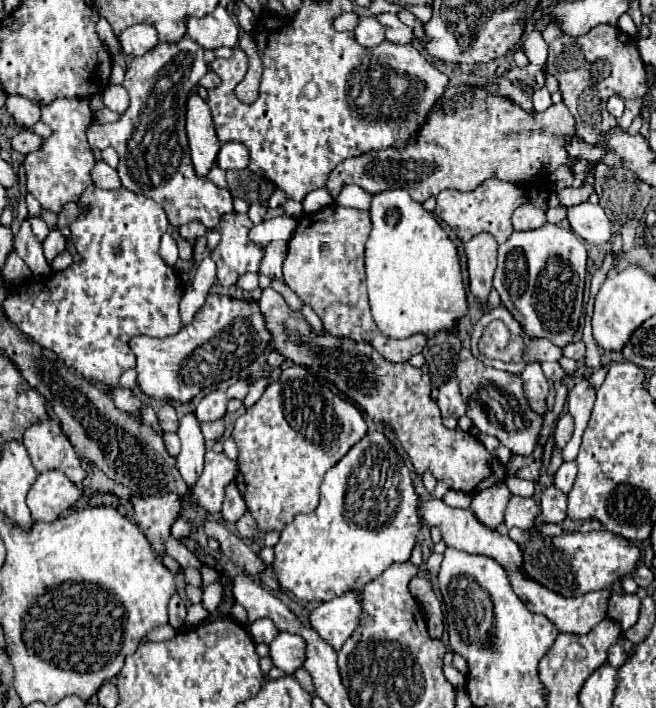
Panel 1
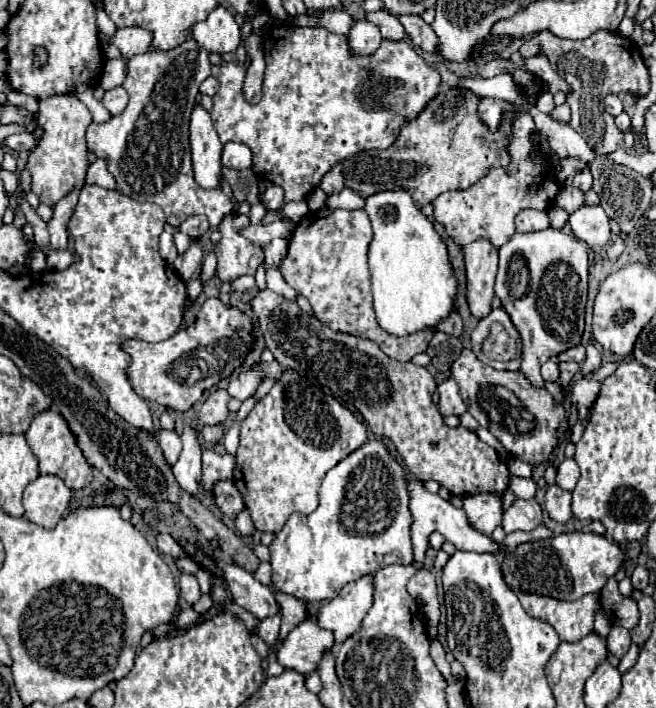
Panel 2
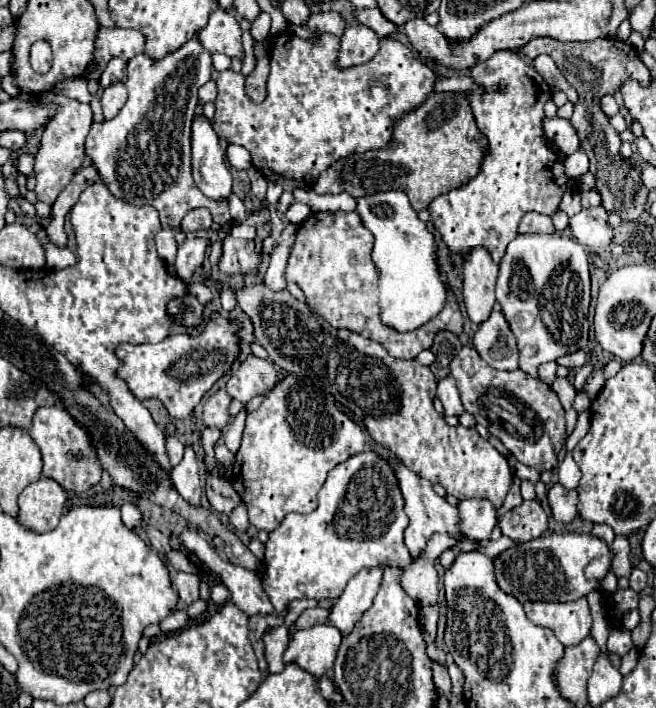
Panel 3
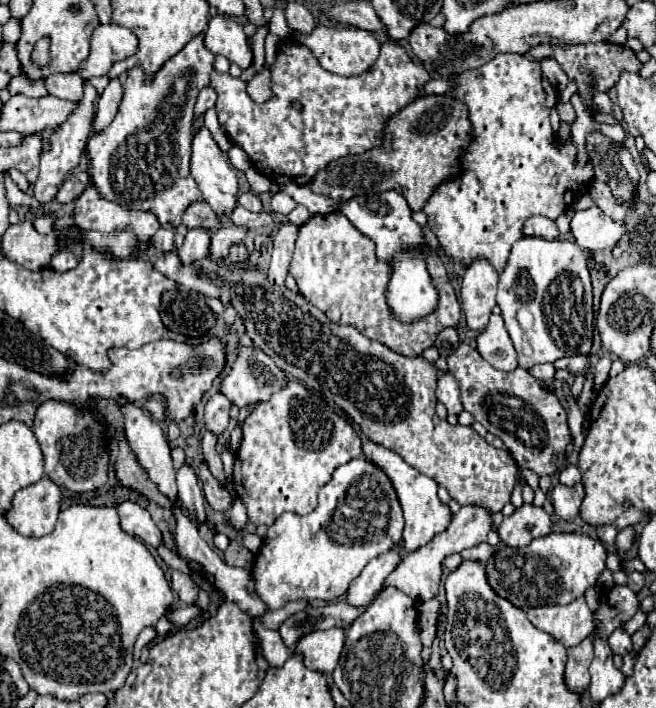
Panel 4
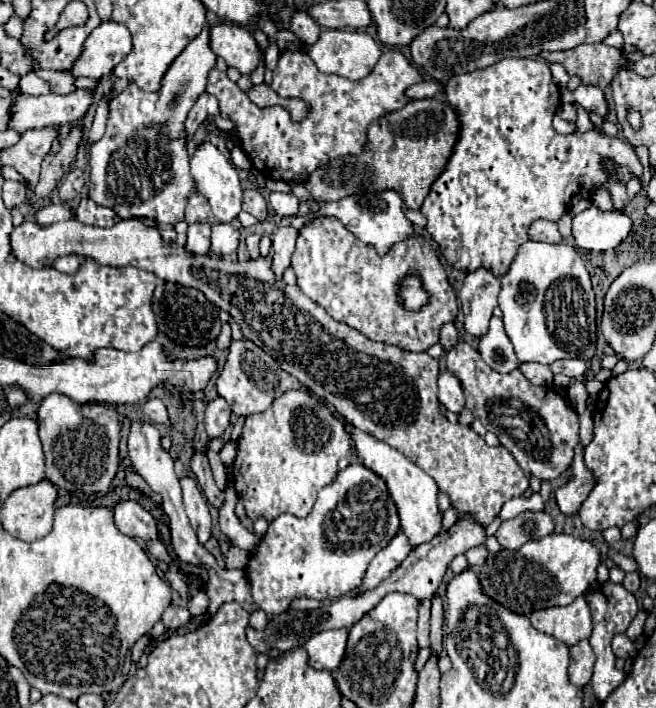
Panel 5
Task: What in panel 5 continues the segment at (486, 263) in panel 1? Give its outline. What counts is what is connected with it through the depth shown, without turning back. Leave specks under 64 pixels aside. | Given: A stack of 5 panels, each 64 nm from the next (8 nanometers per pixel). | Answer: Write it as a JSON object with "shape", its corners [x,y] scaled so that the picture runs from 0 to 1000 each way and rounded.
{"shape":[[[732,379],[716,384],[701,410],[701,427],[707,441],[707,466],[720,475],[738,475],[744,469],[744,455],[750,438],[759,432],[762,395],[744,381]]]}

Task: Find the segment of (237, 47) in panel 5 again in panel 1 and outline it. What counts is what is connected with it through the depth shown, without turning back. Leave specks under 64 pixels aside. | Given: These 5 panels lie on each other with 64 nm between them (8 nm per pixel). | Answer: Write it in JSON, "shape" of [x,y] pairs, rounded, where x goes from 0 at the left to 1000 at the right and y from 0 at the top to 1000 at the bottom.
{"shape":[[[329,8],[329,14],[311,25],[287,25],[284,37],[287,51],[314,71],[335,65],[357,68],[363,62],[363,34],[341,8]]]}

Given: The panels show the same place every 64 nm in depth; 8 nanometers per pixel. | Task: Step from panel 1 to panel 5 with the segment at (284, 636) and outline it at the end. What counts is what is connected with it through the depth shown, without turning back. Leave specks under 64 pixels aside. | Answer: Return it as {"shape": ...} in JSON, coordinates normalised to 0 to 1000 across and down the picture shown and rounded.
{"shape":[[[518,887],[518,890],[497,890],[497,893],[485,893],[482,898],[476,898],[476,904],[470,904],[463,910],[476,944],[485,946],[512,946],[518,941],[518,932],[524,929],[524,918],[527,918],[527,907],[530,907],[530,890]]]}

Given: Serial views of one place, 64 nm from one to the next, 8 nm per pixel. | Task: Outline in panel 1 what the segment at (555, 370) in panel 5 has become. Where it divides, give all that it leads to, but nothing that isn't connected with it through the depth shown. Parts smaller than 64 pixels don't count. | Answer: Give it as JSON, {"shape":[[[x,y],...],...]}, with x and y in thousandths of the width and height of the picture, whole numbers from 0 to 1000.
{"shape":[[[872,483],[872,486],[866,486],[866,489],[857,494],[857,503],[875,506],[875,508],[887,508],[887,506],[890,506],[890,497],[893,497],[890,483]]]}

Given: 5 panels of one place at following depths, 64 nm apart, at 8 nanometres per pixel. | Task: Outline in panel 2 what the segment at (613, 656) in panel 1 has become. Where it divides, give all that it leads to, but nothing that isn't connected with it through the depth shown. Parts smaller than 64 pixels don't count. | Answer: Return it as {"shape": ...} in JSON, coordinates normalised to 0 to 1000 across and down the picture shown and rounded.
{"shape":[[[933,884],[930,895],[927,895],[927,918],[939,927],[939,929],[948,929],[957,915],[960,915],[960,893],[948,884]]]}

